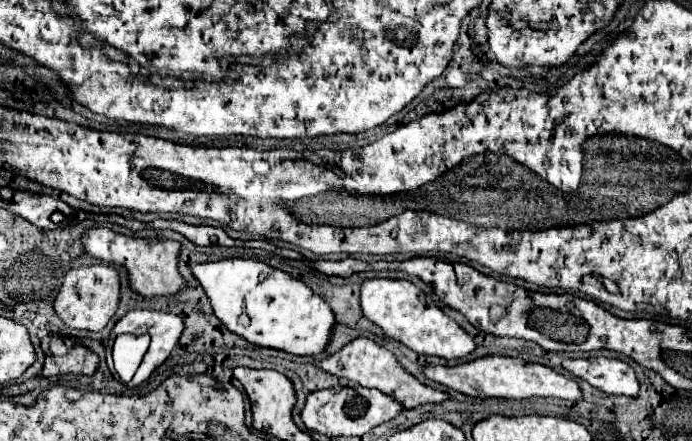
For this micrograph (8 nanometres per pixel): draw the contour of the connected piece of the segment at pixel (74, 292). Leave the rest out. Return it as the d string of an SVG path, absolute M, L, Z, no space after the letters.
M89 265L65 273L63 285L53 301L53 309L57 317L71 329L101 331L117 313L119 299L121 299L119 271L111 265Z

